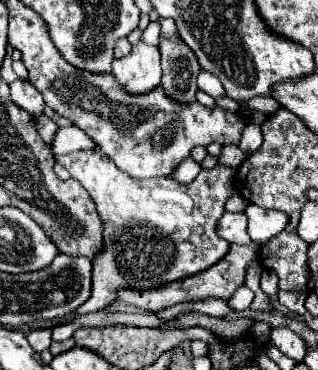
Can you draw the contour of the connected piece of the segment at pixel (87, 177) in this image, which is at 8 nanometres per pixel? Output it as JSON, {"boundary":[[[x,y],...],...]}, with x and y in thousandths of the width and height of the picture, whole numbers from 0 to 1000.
{"boundary":[[[308,403],[176,419],[170,430],[214,457],[226,484],[258,495],[327,597],[327,684],[296,705],[289,803],[245,846],[327,835],[384,776],[478,781],[604,749],[717,689],[723,657],[679,635],[679,603],[704,576],[711,538],[742,522],[736,457],[686,441],[673,457],[635,457],[604,495],[572,500],[516,478],[415,484]]]}

